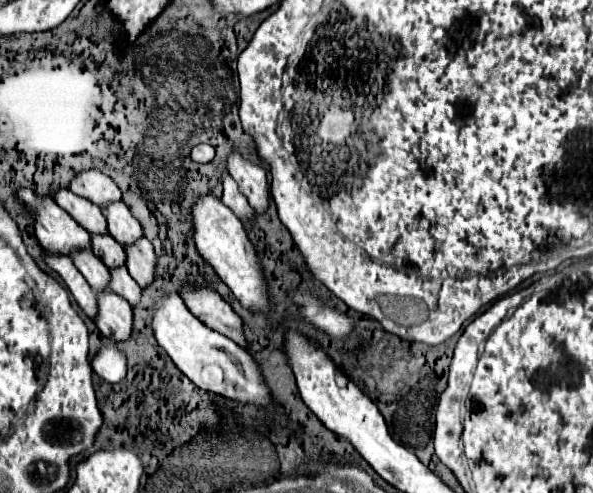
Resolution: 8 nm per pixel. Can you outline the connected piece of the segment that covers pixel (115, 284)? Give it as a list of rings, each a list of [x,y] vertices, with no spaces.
[[[115,267],[115,269],[109,269],[109,273],[111,273],[111,291],[121,295],[125,301],[129,301],[131,307],[137,307],[141,301],[141,287],[133,281],[127,269]]]

